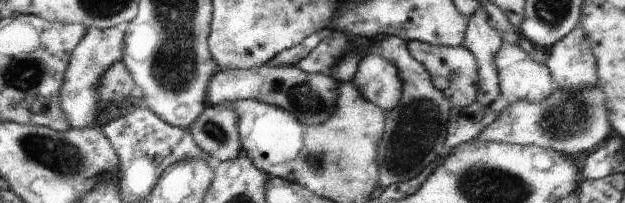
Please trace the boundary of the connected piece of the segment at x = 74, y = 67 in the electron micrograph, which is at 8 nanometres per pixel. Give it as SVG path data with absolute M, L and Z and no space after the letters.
M110 27L106 30L89 28L88 34L85 35L85 38L81 40L70 56L70 64L66 64L67 70L62 75L65 80L59 97L61 109L71 124L70 129L88 127L90 122L96 118L94 110L96 110L96 102L99 101L96 86L98 86L98 82L106 70L113 64L121 62L125 54L124 46L125 33L123 27Z

